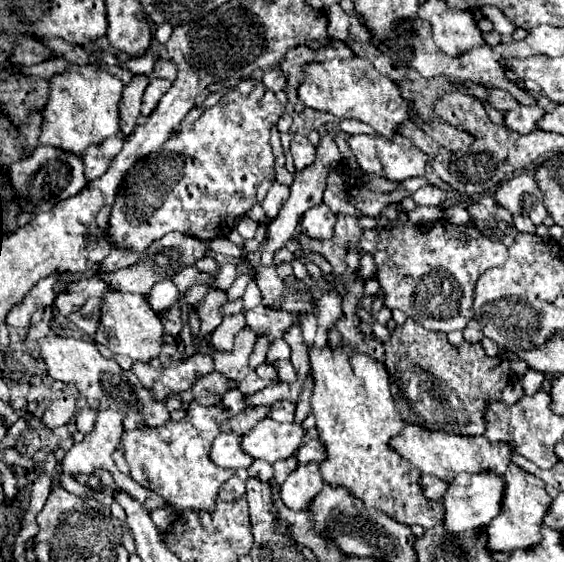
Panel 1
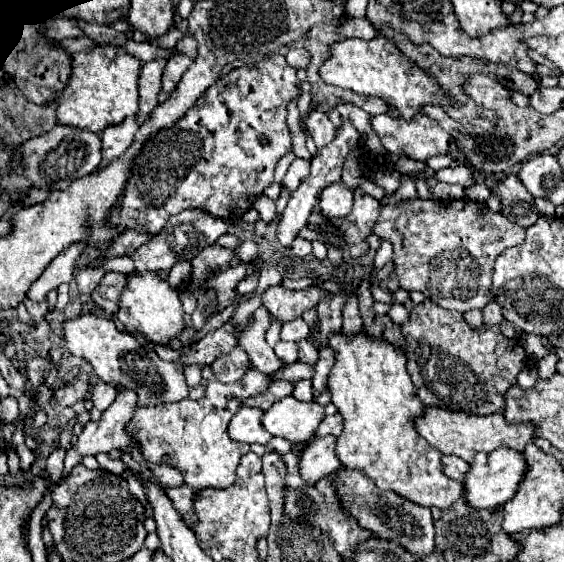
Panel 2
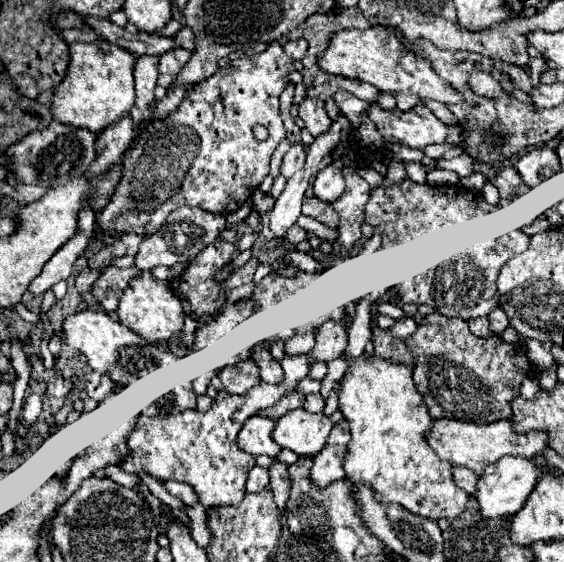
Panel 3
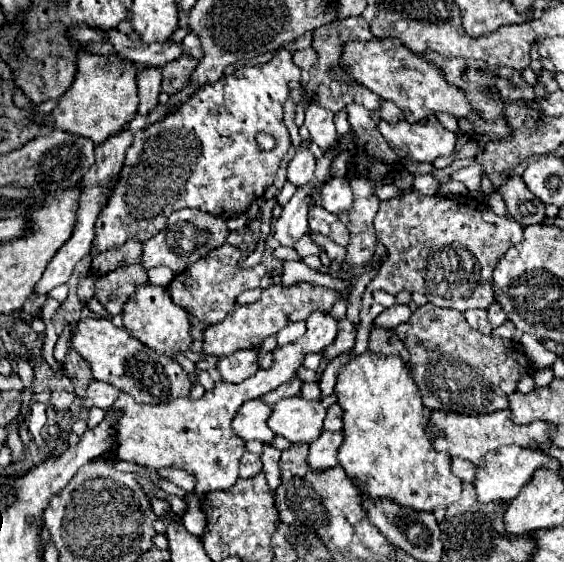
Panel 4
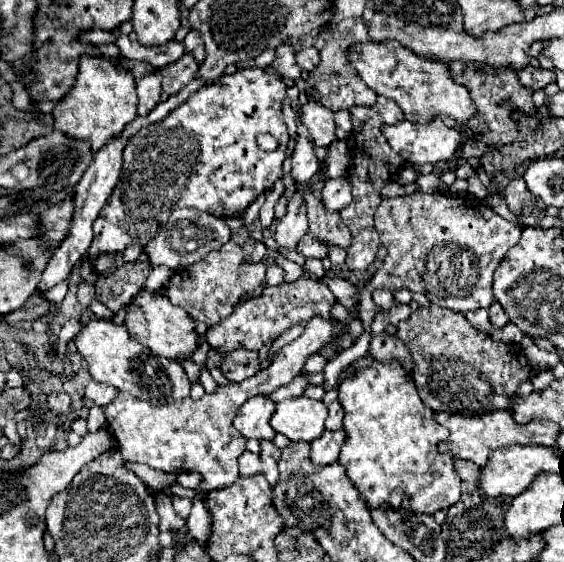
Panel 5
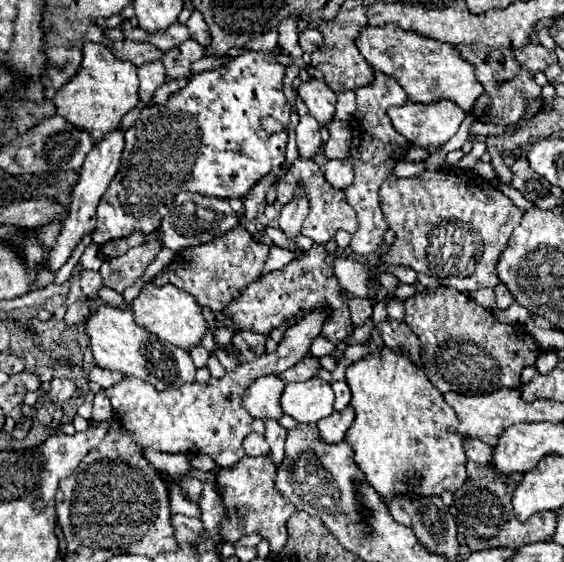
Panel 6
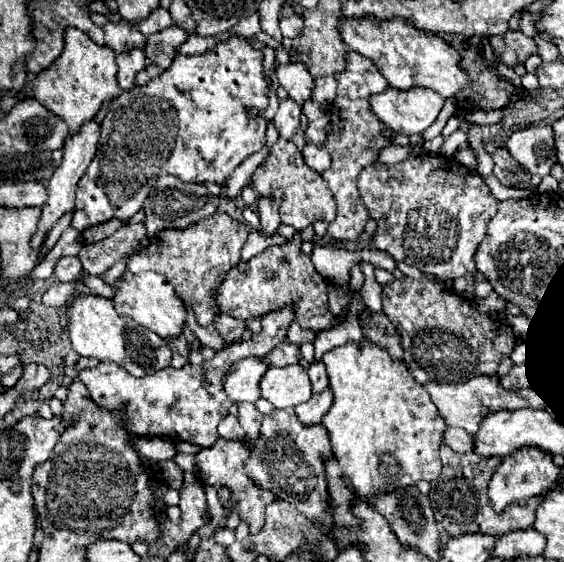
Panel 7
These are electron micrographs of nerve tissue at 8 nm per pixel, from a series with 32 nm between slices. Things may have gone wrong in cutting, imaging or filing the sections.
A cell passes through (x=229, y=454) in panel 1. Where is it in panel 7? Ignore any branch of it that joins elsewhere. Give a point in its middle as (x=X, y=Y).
(x=241, y=384)

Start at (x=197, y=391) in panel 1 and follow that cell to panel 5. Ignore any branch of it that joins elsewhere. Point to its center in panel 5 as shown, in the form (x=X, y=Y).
(x=240, y=366)

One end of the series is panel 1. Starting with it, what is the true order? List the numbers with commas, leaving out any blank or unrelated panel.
1, 2, 3, 4, 5, 6, 7

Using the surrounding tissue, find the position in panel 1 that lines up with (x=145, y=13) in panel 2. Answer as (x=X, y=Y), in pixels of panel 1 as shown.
(x=125, y=36)

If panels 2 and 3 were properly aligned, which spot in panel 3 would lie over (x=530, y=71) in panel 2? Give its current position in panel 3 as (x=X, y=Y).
(x=527, y=66)

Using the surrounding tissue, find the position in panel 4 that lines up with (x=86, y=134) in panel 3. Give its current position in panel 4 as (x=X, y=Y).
(x=89, y=139)

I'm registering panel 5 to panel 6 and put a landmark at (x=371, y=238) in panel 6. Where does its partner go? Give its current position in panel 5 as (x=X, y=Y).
(x=367, y=257)

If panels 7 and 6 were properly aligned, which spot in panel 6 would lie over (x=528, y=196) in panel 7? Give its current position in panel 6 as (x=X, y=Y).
(x=550, y=208)

